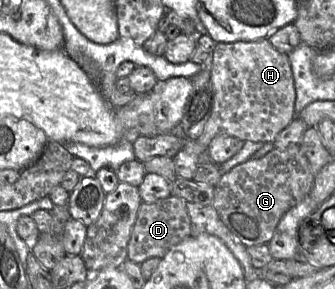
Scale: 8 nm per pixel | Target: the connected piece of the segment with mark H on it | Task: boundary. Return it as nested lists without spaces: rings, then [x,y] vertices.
[[[267,39],[254,41],[218,42],[211,54],[211,82],[214,89],[212,113],[203,133],[189,141],[173,158],[177,177],[191,180],[199,166],[199,156],[207,153],[213,138],[219,135],[236,137],[242,141],[271,142],[296,117],[296,91],[288,56],[275,49]]]

